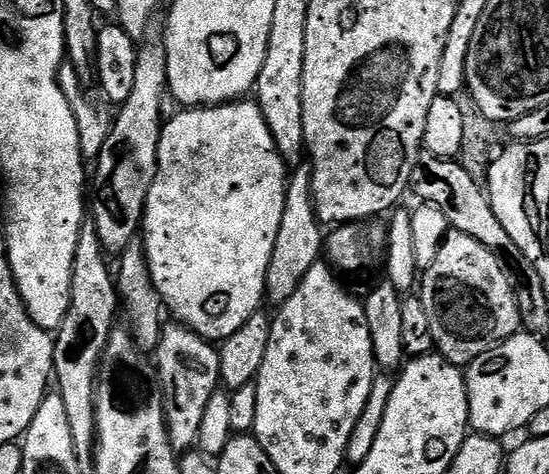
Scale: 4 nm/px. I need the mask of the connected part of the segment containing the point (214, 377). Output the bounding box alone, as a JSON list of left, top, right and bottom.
[153,324,220,452]

